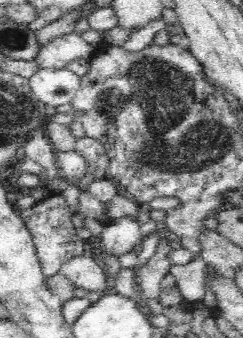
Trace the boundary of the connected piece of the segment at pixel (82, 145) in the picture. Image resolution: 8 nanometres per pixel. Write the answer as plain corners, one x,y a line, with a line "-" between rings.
84,136
76,140
74,149
88,164
88,173
77,181
80,191
87,191
93,181
107,177
107,169
110,163
104,145
96,139

